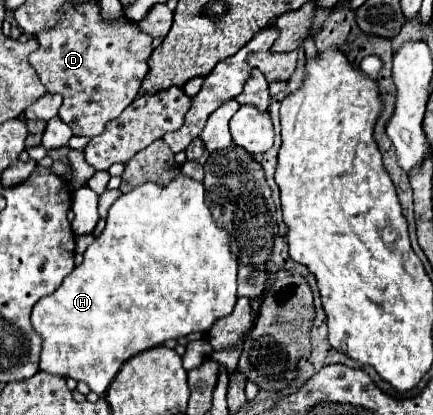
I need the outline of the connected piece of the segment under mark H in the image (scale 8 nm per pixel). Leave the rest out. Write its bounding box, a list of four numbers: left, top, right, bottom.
[32,174,238,396]

